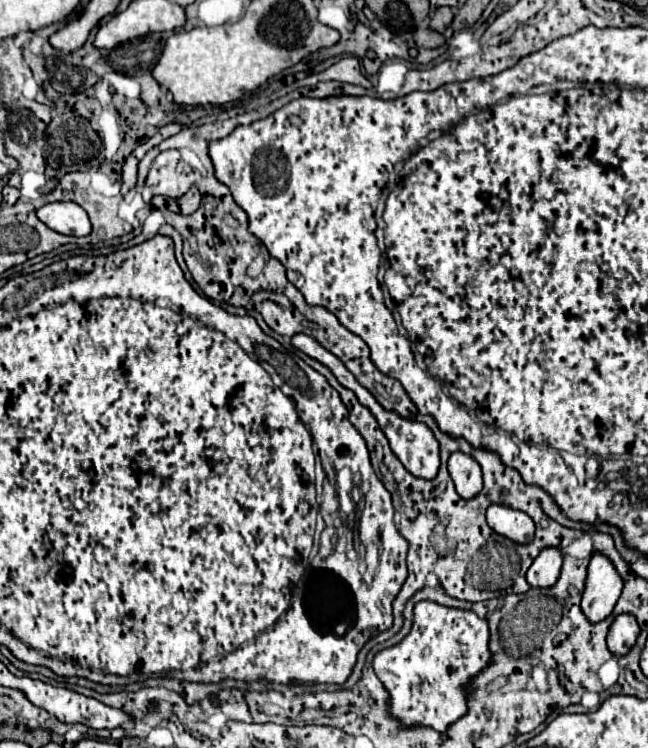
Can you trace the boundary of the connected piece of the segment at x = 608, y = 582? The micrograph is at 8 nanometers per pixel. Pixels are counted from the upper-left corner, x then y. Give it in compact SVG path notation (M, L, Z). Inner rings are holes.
M596 552L590 560L586 590L582 594L582 612L590 618L590 622L600 622L612 614L622 588L622 576L612 560Z

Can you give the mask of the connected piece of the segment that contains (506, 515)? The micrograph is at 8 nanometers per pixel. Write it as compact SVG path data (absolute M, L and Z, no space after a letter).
M490 504L490 508L486 510L486 518L494 532L518 544L526 544L530 542L530 538L534 538L534 522L522 510L514 510L506 504Z

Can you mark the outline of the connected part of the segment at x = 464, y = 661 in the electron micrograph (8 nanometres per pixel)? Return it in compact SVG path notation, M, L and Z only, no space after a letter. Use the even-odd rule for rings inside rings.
M432 600L416 602L414 606L414 620L408 636L386 648L380 650L374 660L374 672L378 674L380 682L388 690L388 714L390 718L398 720L404 728L418 728L428 726L438 732L444 732L450 724L466 716L468 712L468 686L470 680L480 674L490 664L490 630L484 618L478 618L472 610L460 608L446 608Z

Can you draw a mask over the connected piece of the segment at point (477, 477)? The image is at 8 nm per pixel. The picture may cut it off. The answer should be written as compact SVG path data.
M454 452L448 460L448 470L462 498L474 498L482 490L482 470L472 456Z

